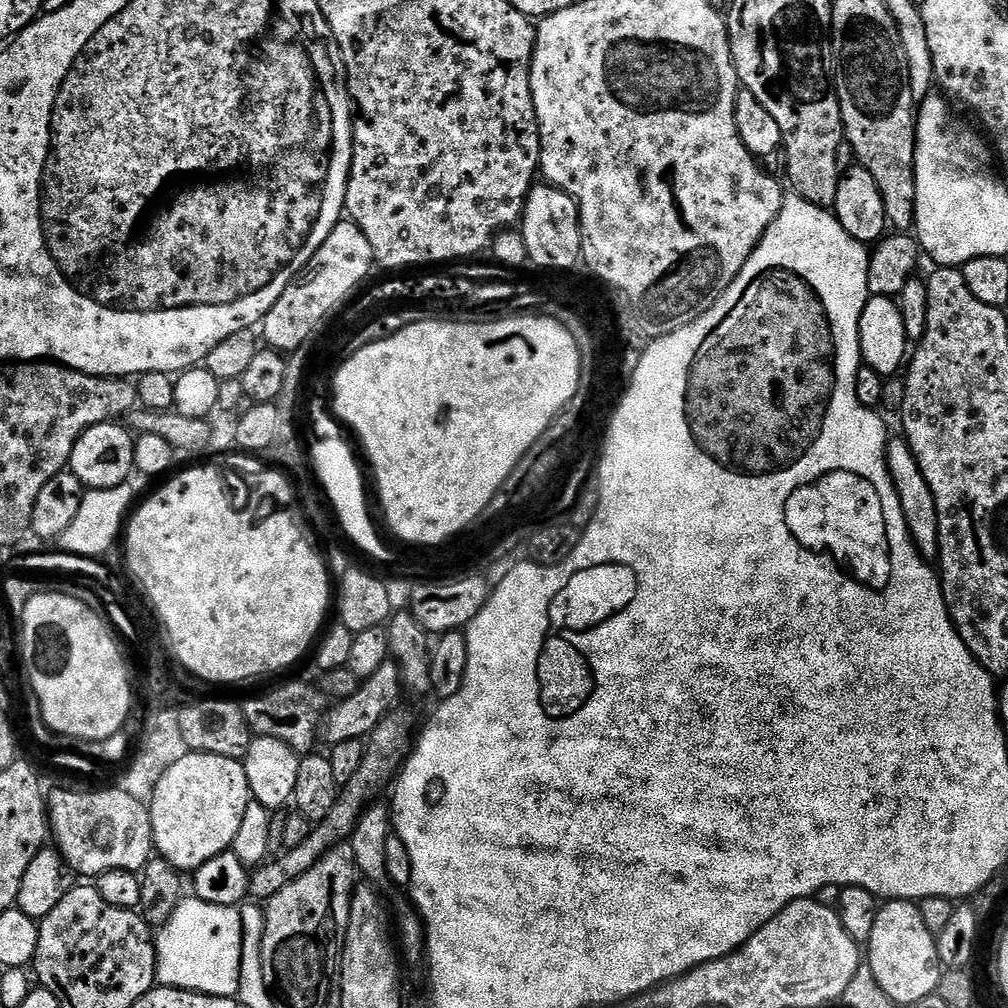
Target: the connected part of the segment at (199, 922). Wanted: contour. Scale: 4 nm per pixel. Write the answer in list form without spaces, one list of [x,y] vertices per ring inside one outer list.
[[[184,898],[163,927],[155,933],[156,979],[161,985],[205,992],[208,996],[235,997],[240,990],[242,918],[240,908],[214,906]]]

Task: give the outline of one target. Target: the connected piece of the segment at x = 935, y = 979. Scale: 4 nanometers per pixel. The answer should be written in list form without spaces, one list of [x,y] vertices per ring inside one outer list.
[[[890,900],[880,905],[878,919],[866,945],[866,967],[878,978],[878,986],[902,1006],[919,1006],[940,984],[942,965],[936,957],[936,936],[926,930],[919,903]]]

